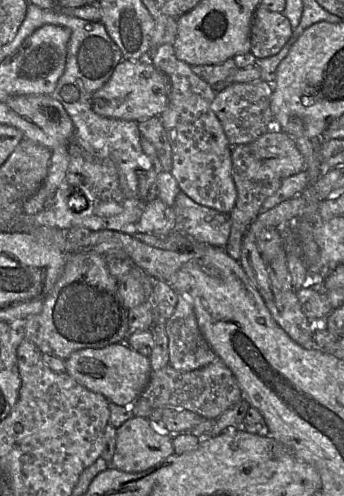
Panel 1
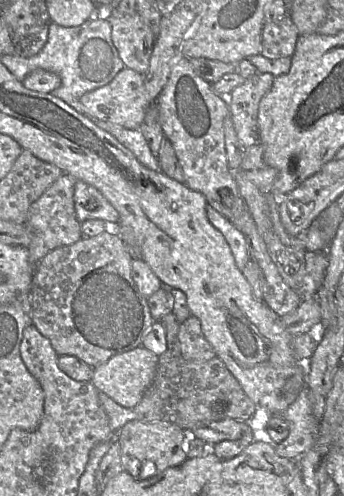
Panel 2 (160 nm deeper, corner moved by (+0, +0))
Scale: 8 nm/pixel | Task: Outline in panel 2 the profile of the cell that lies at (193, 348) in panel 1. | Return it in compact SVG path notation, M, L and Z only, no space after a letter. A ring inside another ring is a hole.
M190 315L180 323L178 339L180 356L185 360L206 361L216 353L203 335L201 323L196 316Z

